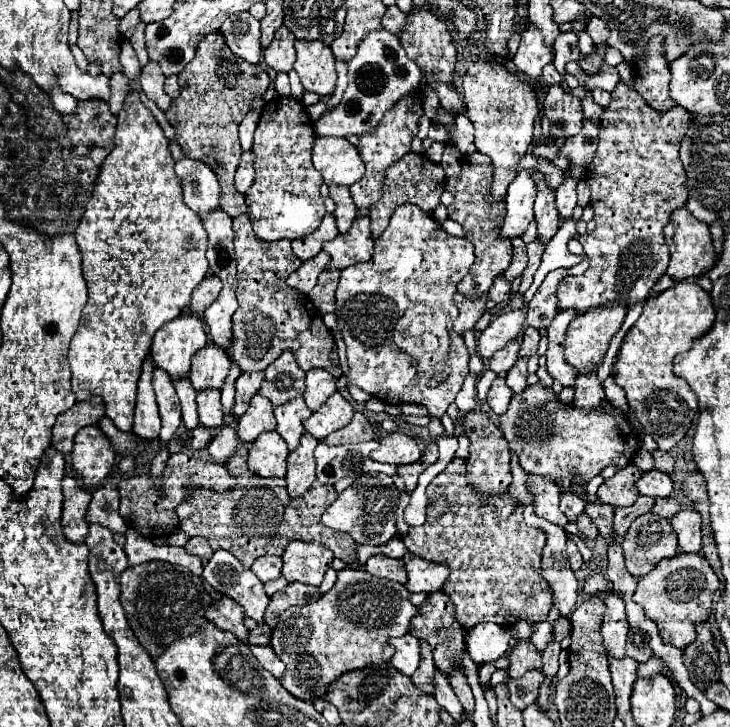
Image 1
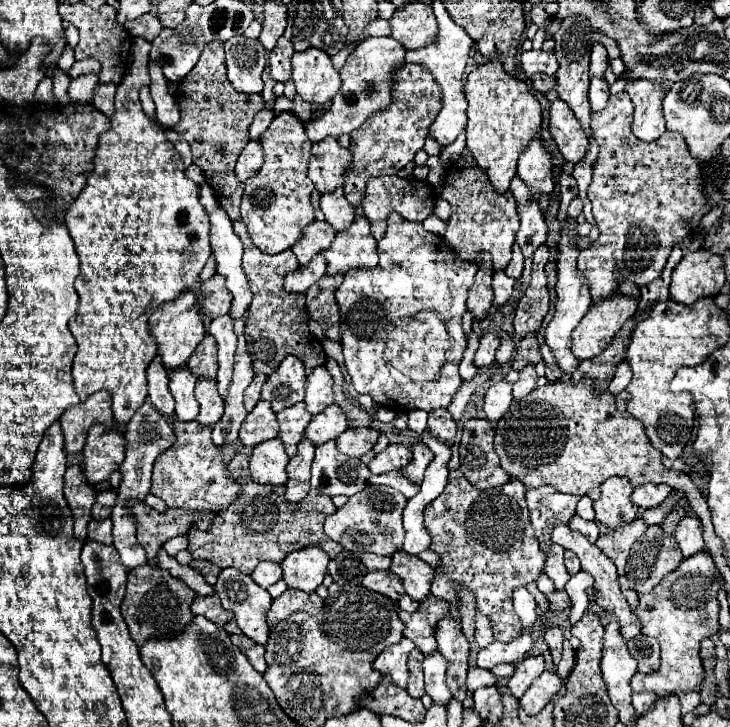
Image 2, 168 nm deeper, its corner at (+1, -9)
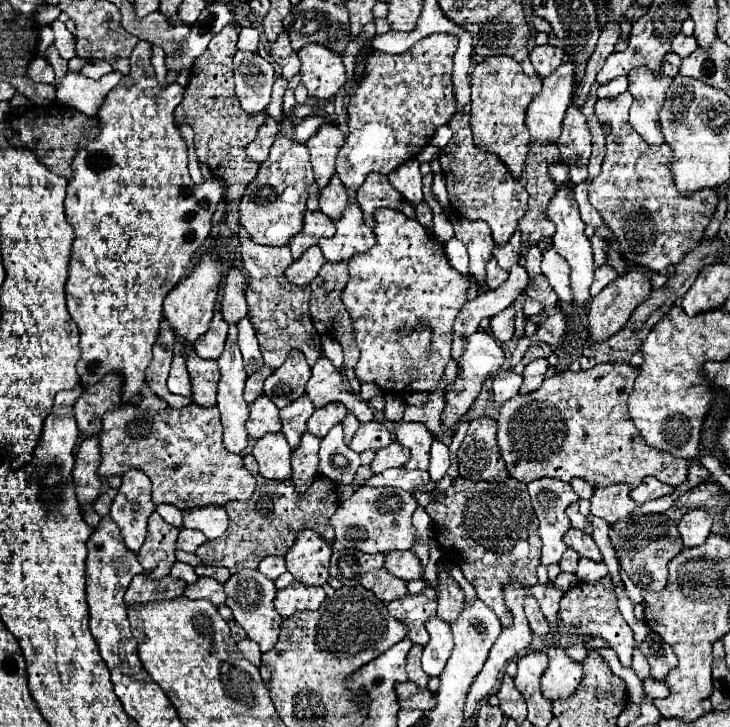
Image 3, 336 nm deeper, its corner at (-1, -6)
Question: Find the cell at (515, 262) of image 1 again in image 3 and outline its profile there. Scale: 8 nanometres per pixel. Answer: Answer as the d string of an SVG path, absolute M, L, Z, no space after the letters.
M516 229L506 245L496 245L494 247L494 257L496 257L496 261L498 261L498 265L502 269L508 271L512 265L518 265L518 259L520 259L518 249L520 249L520 245L522 245L522 239L520 239L520 231Z

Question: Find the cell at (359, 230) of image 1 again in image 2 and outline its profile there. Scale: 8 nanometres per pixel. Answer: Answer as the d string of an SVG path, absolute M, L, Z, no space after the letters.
M358 216L352 226L338 232L332 246L322 252L328 262L328 274L346 274L350 270L370 270L378 264L376 240L370 234L368 220Z

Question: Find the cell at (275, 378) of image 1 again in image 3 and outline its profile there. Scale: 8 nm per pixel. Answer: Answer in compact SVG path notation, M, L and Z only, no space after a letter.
M292 349L286 361L264 381L264 393L272 399L272 403L282 409L288 403L296 401L304 395L304 385L310 379L310 365L302 351Z

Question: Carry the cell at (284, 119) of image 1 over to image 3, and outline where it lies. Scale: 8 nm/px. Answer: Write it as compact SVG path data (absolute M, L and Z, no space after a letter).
M284 117L280 123L280 133L270 149L270 157L260 165L258 175L246 187L240 201L240 223L252 241L260 245L288 245L288 241L302 231L308 187L314 183L314 175L306 145L294 143L292 133L294 125L290 123L290 117Z

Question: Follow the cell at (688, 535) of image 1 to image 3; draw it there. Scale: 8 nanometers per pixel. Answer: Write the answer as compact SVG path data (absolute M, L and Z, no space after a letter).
M692 509L678 521L678 531L686 547L702 545L712 531L712 517L704 509Z

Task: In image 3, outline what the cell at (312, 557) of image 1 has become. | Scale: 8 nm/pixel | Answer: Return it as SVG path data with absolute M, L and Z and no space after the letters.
M304 529L288 549L286 565L296 581L304 585L324 585L328 581L330 555L332 543L318 533Z

